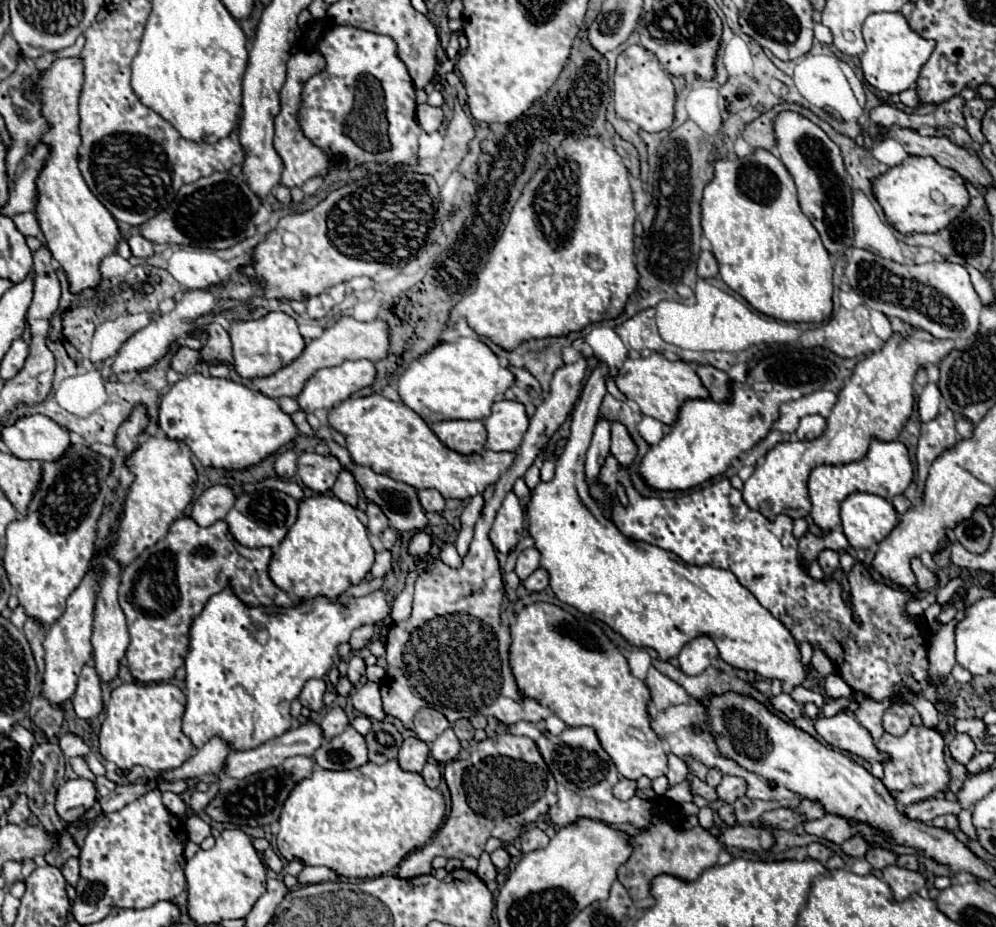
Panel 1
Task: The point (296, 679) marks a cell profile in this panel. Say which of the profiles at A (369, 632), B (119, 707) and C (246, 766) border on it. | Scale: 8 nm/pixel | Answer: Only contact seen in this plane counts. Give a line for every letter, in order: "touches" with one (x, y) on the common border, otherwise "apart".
A: touches (360, 627)
B: touches (182, 721)
C: touches (263, 743)

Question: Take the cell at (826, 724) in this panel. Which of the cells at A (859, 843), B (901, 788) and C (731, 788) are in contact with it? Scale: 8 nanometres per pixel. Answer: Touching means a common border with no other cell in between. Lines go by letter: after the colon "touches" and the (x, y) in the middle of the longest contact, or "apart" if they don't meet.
A: apart
B: touches (882, 751)
C: apart

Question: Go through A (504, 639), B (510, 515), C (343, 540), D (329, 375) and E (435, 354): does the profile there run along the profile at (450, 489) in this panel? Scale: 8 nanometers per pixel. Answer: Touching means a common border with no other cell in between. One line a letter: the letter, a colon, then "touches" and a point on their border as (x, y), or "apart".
A: touches (501, 476)
B: apart
C: apart
D: touches (340, 403)
E: touches (415, 412)

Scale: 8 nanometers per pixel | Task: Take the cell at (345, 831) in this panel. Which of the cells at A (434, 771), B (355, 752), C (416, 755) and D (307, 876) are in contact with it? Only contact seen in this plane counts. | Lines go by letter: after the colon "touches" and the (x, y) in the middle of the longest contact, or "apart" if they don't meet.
A: touches (426, 783)
B: touches (343, 769)
C: touches (406, 769)
D: touches (325, 866)

